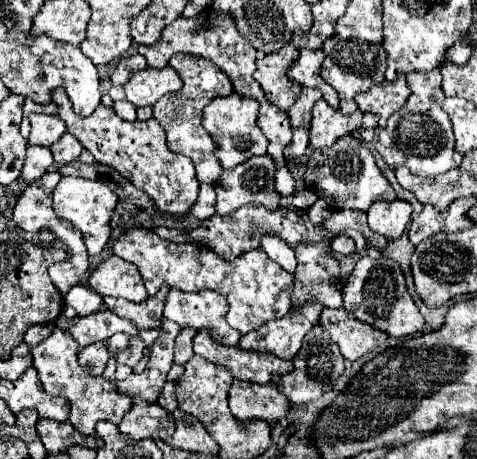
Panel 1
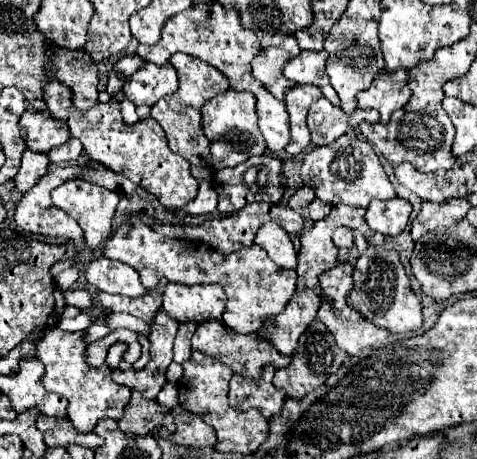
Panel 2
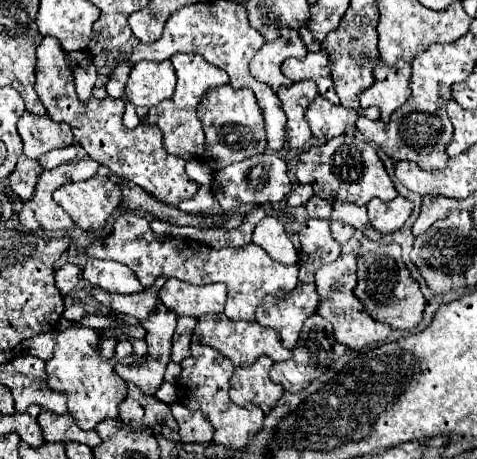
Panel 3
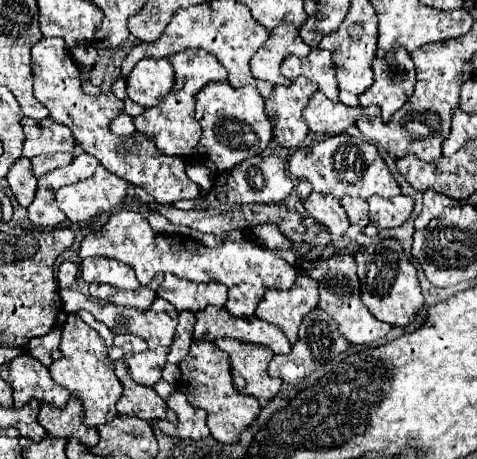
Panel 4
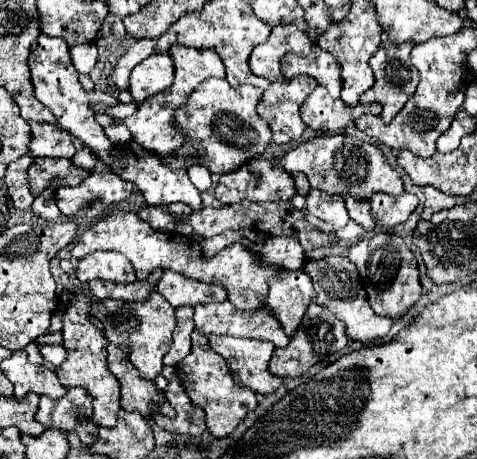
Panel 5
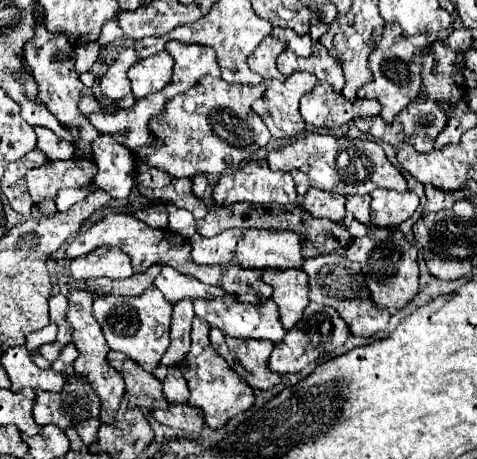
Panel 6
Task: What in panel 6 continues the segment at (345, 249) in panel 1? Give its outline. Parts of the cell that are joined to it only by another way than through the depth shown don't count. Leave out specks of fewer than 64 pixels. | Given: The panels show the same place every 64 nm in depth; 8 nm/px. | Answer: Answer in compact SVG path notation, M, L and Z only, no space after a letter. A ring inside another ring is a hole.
M310 188L304 196L302 206L316 218L328 218L328 220L344 220L344 202L346 198L336 192L324 192L320 188Z

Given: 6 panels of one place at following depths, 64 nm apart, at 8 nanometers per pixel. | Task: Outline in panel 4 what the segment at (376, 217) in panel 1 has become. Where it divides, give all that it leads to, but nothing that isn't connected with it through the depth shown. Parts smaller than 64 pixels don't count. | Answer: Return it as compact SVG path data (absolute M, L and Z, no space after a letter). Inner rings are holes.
M372 196L368 198L370 204L370 216L372 224L376 228L396 228L402 226L414 208L414 198L412 196L396 196L396 198L382 198L382 196Z

